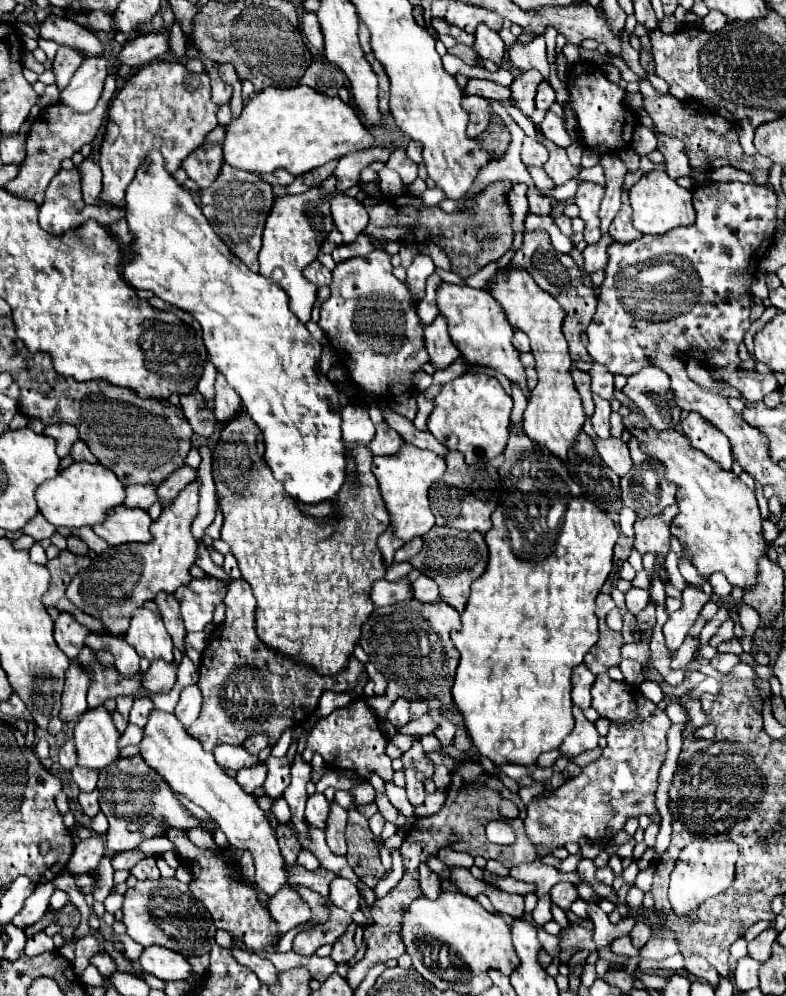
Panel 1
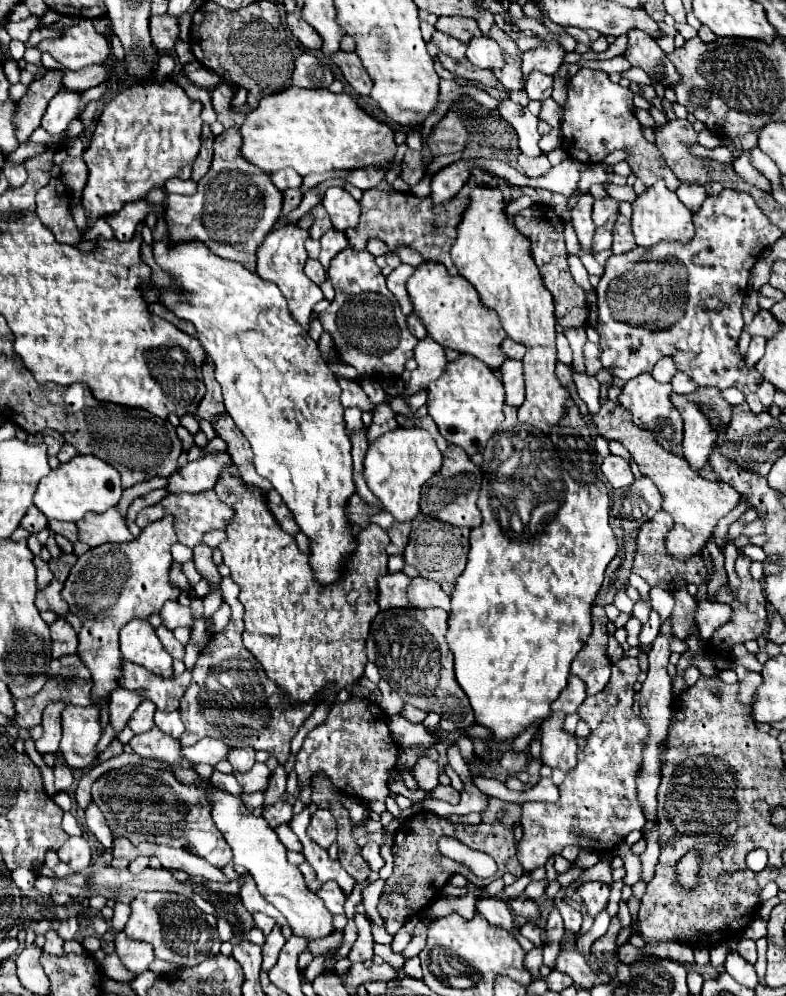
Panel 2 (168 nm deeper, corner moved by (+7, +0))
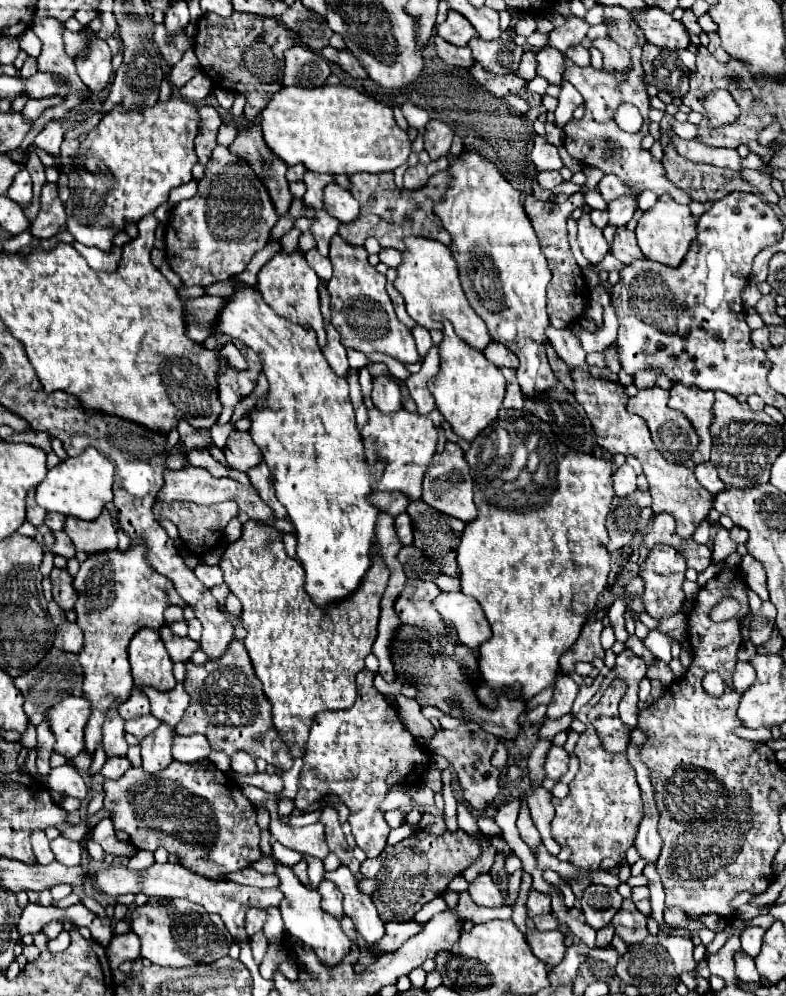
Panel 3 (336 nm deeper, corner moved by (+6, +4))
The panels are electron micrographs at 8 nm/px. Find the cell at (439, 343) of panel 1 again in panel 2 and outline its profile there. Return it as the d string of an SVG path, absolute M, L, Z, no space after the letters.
M425 337L415 347L415 361L419 363L417 371L409 375L407 389L417 393L421 389L427 389L427 385L435 379L439 379L445 371L447 357L443 353L443 345L433 341L431 337Z

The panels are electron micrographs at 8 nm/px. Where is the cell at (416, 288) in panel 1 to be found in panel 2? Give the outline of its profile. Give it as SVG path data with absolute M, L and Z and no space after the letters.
M399 265L397 269L391 271L391 275L387 277L387 287L389 291L395 295L397 303L401 305L401 311L405 313L405 317L411 315L411 303L409 303L409 295L407 295L407 289L405 289L405 283L407 279L413 275L415 267L411 265Z

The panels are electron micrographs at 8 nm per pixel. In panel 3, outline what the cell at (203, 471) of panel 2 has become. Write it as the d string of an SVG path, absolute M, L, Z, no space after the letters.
M232 431L228 437L228 443L222 451L226 455L230 469L236 469L236 471L248 471L262 461L262 453L254 445L254 441L250 441L248 433Z

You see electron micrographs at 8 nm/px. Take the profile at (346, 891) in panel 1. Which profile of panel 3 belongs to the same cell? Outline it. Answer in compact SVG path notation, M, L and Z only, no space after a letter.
M322 881L320 885L318 885L318 893L322 895L322 907L330 913L330 915L334 915L334 917L342 917L342 893L338 891L338 887L332 883L332 881Z

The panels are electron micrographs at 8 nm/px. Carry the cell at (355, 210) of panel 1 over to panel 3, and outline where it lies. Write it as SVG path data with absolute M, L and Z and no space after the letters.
M336 183L326 185L326 189L324 189L324 205L326 205L326 213L336 217L340 223L352 223L360 215L360 205L352 197L352 193L342 189Z

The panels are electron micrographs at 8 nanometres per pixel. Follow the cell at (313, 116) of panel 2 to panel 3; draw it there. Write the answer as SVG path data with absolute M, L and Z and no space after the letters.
M344 85L282 87L260 113L266 147L286 165L302 163L316 173L384 173L408 161L410 139L394 123L388 105Z

